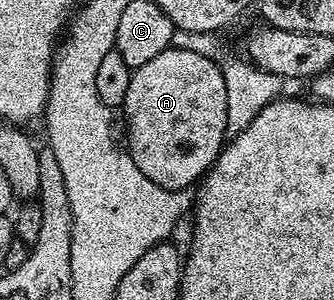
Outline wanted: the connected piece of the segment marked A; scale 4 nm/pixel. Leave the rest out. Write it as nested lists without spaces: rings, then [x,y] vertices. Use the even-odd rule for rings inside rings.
[[[170,46],[151,58],[151,62],[132,69],[131,86],[127,86],[127,98],[123,105],[125,120],[129,123],[129,157],[155,182],[172,192],[181,188],[193,188],[209,167],[217,161],[227,140],[227,88],[224,86],[222,65],[213,56],[204,56],[189,48]]]

